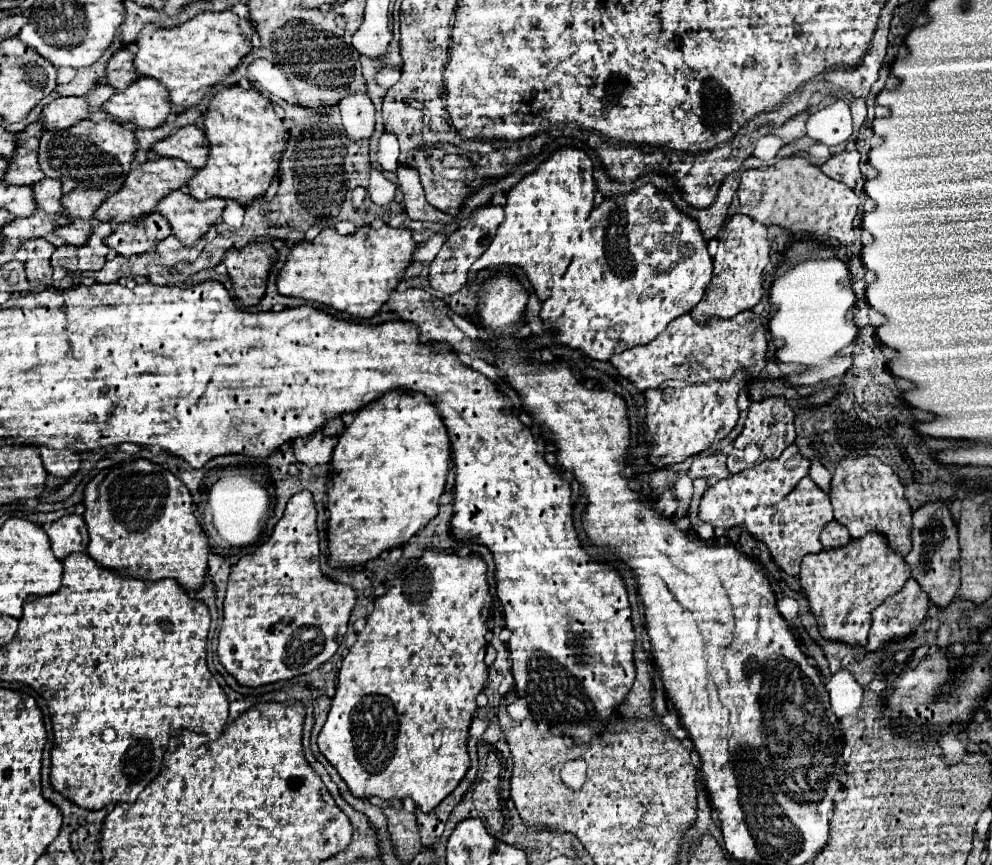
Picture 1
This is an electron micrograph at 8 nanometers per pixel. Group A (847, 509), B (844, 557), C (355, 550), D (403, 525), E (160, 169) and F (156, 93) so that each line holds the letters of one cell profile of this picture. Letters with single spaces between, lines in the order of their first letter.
A
B
C D
E
F

